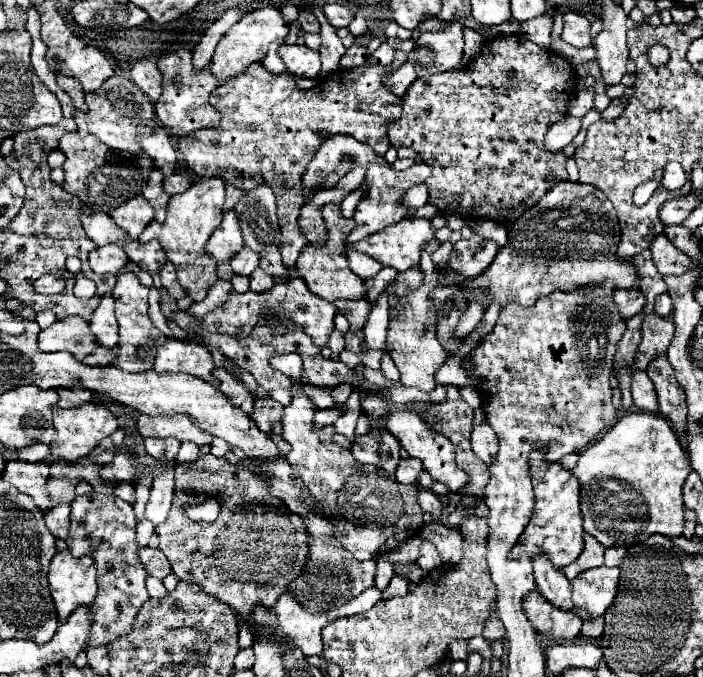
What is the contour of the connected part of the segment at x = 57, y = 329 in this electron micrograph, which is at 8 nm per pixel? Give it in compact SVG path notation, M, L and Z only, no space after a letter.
M66 317L50 327L42 329L38 335L38 349L44 353L56 353L56 351L68 351L74 355L74 359L82 361L86 355L90 355L98 345L94 343L94 337L90 335L90 327L82 317Z

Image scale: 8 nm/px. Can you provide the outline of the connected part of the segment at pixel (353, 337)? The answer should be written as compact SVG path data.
M348 331L348 333L344 335L344 339L346 339L346 349L348 349L348 351L352 351L352 353L362 353L362 331L356 331L356 333Z

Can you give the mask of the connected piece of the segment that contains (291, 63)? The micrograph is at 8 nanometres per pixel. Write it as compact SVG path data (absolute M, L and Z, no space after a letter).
M280 45L278 55L284 61L288 73L296 77L314 79L320 73L320 53L306 45Z

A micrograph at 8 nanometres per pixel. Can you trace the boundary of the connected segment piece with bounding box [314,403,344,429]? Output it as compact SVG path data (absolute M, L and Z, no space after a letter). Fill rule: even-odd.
M338 403L328 407L328 409L318 409L316 415L314 415L314 427L320 429L320 427L325 425L333 425L342 411L344 411L344 405L338 405Z

